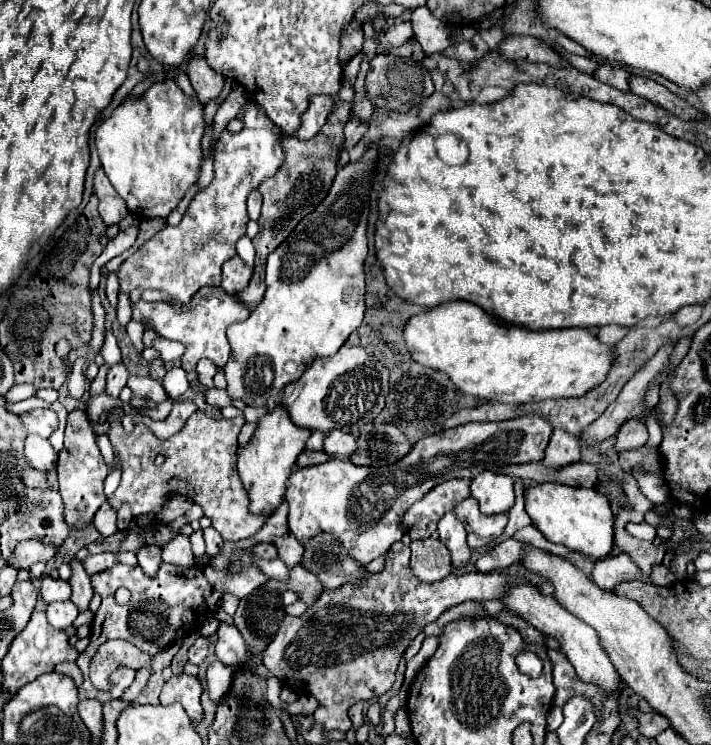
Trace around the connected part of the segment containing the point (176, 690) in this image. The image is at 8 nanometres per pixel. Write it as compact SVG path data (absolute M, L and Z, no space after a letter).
M179 674L179 676L171 676L165 682L159 700L161 700L161 706L169 706L173 702L179 702L195 726L203 718L203 708L199 702L201 692L203 692L201 682L195 676Z

